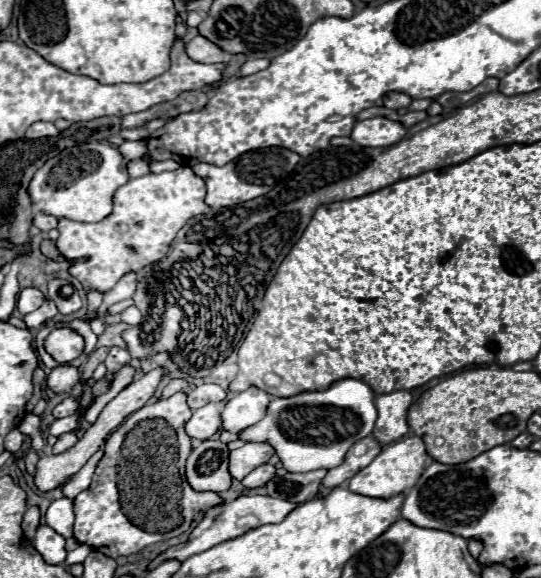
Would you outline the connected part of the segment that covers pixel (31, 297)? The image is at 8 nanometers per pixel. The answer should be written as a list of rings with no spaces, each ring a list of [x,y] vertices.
[[[35,287],[21,289],[19,297],[17,297],[17,309],[21,315],[27,315],[27,313],[39,309],[43,301],[45,301],[45,295],[39,289],[35,289]]]

